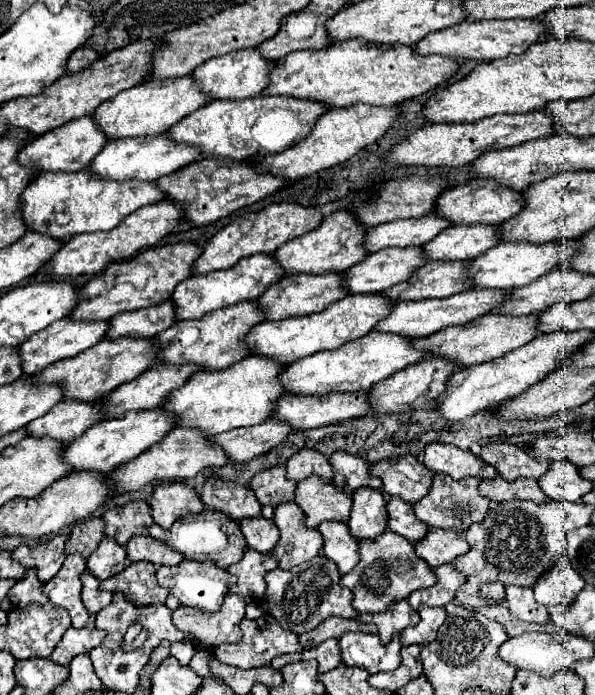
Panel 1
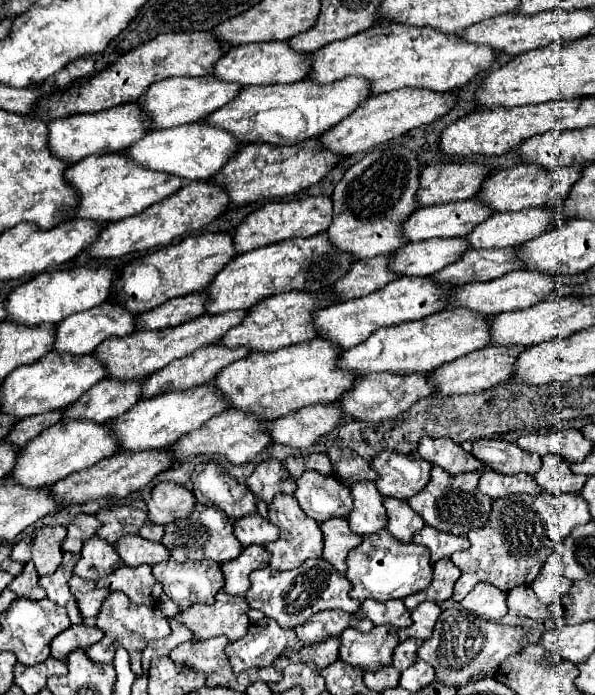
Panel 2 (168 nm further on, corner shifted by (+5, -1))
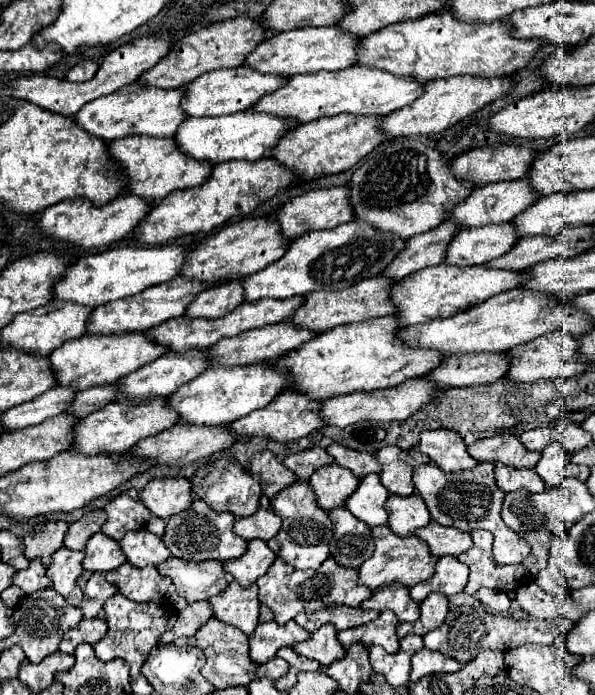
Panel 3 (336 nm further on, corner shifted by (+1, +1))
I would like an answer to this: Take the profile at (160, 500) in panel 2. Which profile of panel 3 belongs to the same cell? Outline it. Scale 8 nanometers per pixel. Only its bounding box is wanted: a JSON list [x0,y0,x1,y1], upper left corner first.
[141,478,191,520]

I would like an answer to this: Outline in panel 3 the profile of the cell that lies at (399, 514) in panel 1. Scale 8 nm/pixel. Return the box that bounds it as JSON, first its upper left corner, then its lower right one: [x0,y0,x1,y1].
[385,494,429,538]

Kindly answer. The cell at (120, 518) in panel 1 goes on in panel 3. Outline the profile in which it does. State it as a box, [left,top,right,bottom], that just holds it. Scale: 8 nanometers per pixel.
[103,488,151,542]

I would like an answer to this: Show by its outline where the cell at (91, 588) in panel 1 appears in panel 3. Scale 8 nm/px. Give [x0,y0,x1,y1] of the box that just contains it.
[77,572,117,618]

